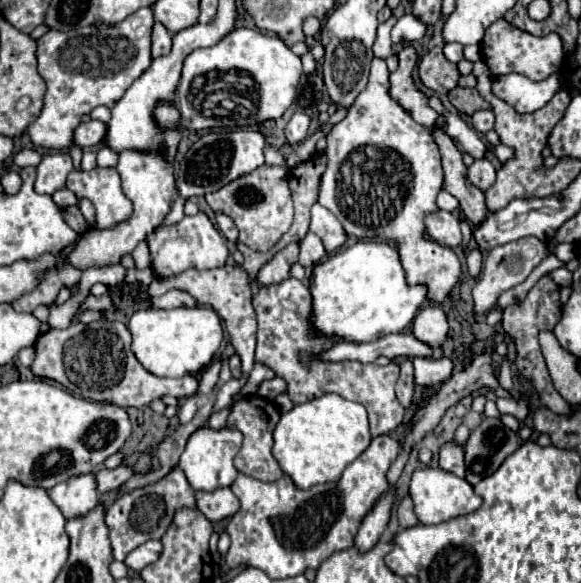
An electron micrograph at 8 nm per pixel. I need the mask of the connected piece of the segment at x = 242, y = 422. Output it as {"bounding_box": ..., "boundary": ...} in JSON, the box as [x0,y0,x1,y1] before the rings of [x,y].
{"bounding_box":[226,397,284,483],"boundary":[[[246,397],[232,407],[232,413],[230,413],[226,425],[240,429],[244,435],[242,449],[238,451],[238,455],[234,459],[234,467],[238,469],[238,473],[250,475],[264,483],[278,481],[284,475],[278,461],[272,457],[272,431],[274,431],[278,419],[280,419],[280,415],[276,415],[276,407],[268,405],[262,397]]]}

